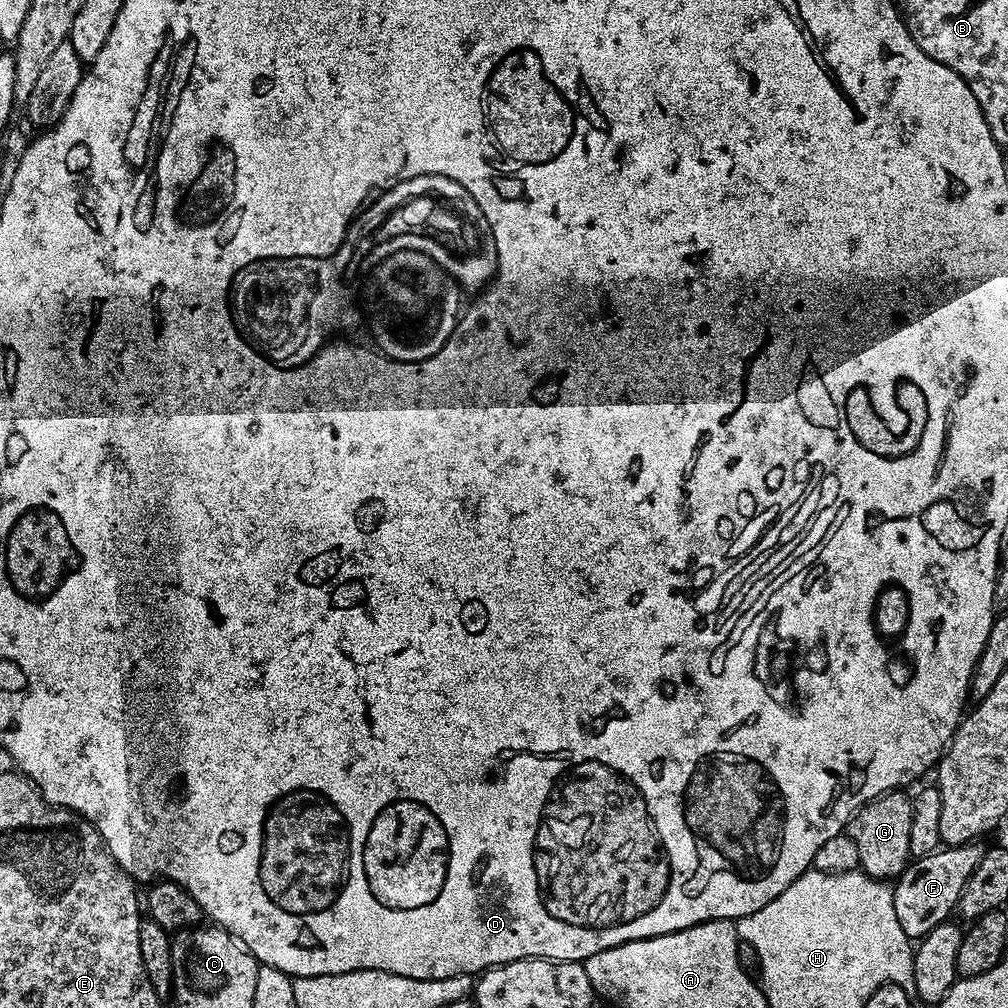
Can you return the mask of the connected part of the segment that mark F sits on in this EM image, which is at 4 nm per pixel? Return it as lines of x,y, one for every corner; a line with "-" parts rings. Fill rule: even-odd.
979,843
961,844
959,846
944,846
932,852
929,856
913,859
905,868
904,873
895,881
892,893
894,894
894,914
898,914
898,922
902,930
910,938
923,938
934,926
945,923
951,912
957,911
960,895
968,879
974,874
978,862
984,857
985,849
979,848

